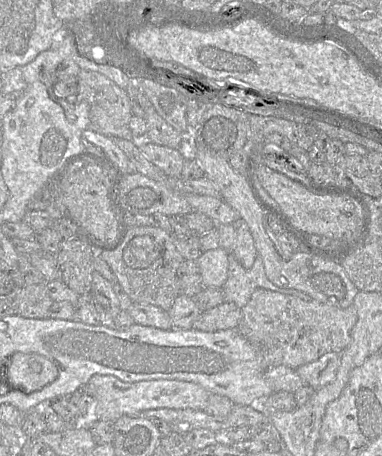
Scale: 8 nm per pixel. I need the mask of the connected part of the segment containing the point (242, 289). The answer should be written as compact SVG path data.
M228 254L228 276L222 287L224 302L234 303L242 309L249 302L252 293L258 288L291 295L304 301L311 299L304 292L281 288L270 282L265 274L261 256L257 255L253 266L250 269L245 269L233 254Z

